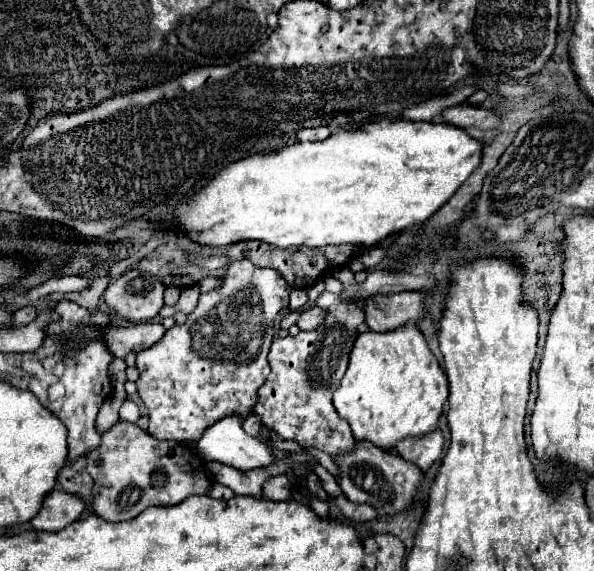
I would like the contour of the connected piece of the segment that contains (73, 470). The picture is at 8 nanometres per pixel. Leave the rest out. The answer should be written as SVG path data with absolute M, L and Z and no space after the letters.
M81 455L77 461L67 461L63 469L59 471L59 483L65 491L77 493L85 499L87 509L91 509L91 489L93 489L93 479L85 471L87 467L87 457Z

